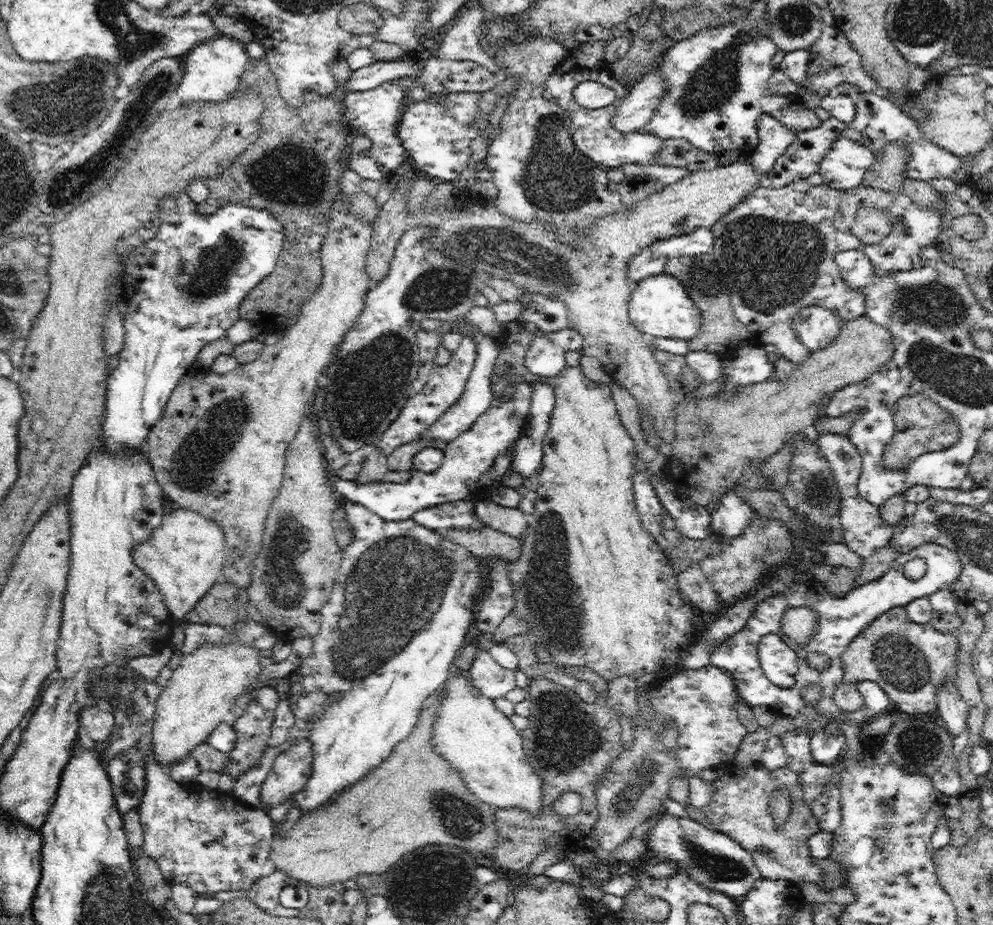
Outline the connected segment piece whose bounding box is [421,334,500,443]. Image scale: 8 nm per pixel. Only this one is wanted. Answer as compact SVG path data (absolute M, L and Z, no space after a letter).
M488 334L481 336L477 340L478 358L476 358L476 364L474 364L471 375L468 377L465 384L462 396L460 396L460 398L458 398L440 418L438 418L435 424L432 424L432 426L421 435L422 439L426 439L426 441L444 441L448 443L458 439L466 430L470 430L470 426L476 422L475 420L491 406L493 394L490 378L499 356L499 344L499 338L488 336Z

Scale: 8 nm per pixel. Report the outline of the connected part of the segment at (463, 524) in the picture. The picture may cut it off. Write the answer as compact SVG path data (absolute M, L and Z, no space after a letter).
M457 500L422 509L415 512L412 518L423 527L437 532L451 528L480 529L483 524L475 513L474 507L471 502Z

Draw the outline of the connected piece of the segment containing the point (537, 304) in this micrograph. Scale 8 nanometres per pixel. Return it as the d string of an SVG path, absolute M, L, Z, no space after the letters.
M524 291L519 301L524 305L519 322L532 325L540 332L548 334L562 332L564 328L572 328L568 321L566 305L556 297Z

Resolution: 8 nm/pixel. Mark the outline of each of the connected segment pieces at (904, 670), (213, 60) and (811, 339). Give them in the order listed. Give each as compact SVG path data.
M904 606L890 608L875 618L865 629L850 641L841 656L844 669L844 682L854 680L872 681L878 683L887 694L890 702L894 703L902 713L918 714L936 710L936 692L938 686L949 680L955 682L956 654L958 654L958 636L949 632L938 632L928 623L916 624L910 620Z
M220 34L198 44L187 53L185 73L177 88L180 102L218 103L234 97L239 85L243 83L242 76L248 59L246 44L231 36Z
M810 306L798 311L792 320L792 329L798 341L808 348L810 353L822 351L842 332L844 320L836 312L820 306Z

